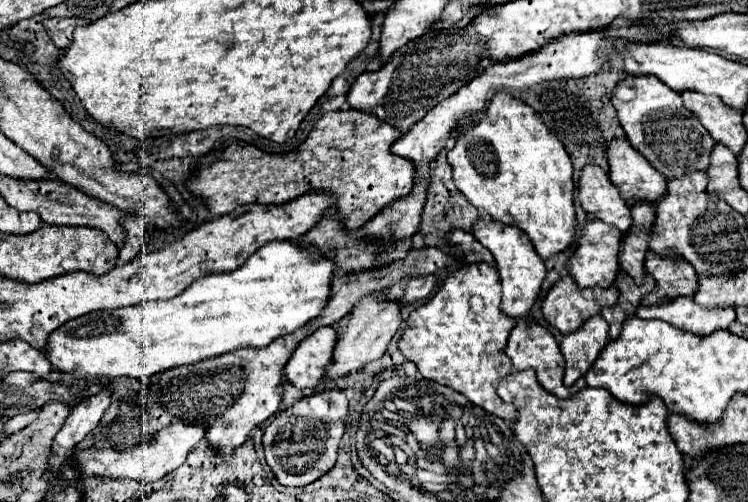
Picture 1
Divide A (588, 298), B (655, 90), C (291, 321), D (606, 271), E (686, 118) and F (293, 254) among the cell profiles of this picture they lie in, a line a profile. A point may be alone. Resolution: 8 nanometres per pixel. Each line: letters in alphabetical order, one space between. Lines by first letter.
A
B E
C F
D

